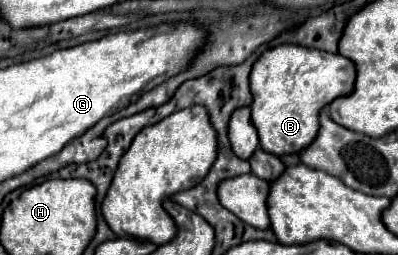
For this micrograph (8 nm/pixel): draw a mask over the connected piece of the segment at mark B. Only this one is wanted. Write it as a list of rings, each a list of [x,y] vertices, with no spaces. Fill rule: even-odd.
[[[279,45],[265,51],[251,71],[251,121],[259,133],[259,147],[271,155],[299,153],[319,133],[319,115],[329,101],[351,95],[355,89],[355,65],[343,55],[299,45]]]

